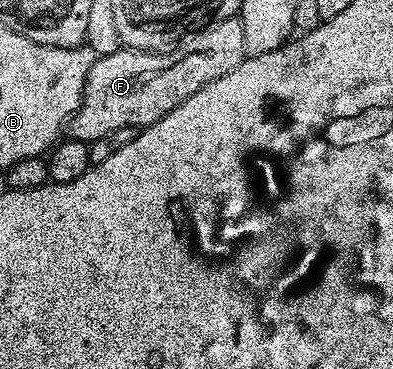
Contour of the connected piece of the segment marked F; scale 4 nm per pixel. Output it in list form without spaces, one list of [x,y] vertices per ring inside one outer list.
[[[234,17],[209,21],[190,31],[176,47],[172,48],[171,54],[160,51],[146,53],[122,49],[110,55],[94,58],[91,69],[87,73],[85,92],[79,109],[67,124],[68,138],[91,144],[99,138],[109,138],[113,131],[123,129],[124,126],[147,128],[167,113],[171,113],[171,109],[183,105],[183,101],[187,101],[191,93],[199,93],[199,89],[223,77],[223,73],[231,73],[231,69],[235,69],[235,65],[239,65],[246,57],[243,45],[243,25],[240,18]]]

